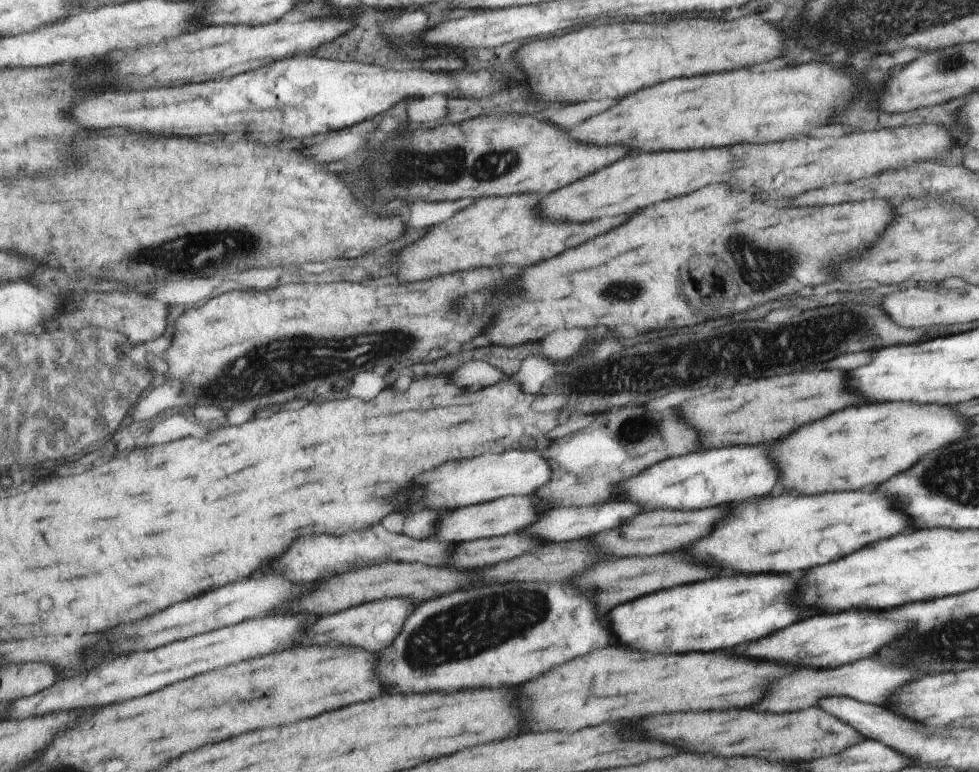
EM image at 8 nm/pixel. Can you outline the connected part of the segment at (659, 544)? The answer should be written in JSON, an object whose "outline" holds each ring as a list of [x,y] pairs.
{"outline":[[[705,508],[705,510],[693,510],[693,512],[669,512],[669,510],[653,510],[653,512],[641,512],[637,518],[625,520],[619,528],[599,532],[589,536],[591,544],[595,544],[601,552],[601,556],[613,556],[613,558],[623,558],[623,556],[653,556],[653,554],[663,554],[663,552],[675,552],[679,548],[689,546],[697,538],[705,536],[711,530],[711,524],[715,520],[723,518],[723,508]]]}

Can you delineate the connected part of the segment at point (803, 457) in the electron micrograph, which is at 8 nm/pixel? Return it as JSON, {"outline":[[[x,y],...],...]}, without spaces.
{"outline":[[[901,402],[851,406],[775,442],[777,482],[785,492],[793,490],[795,494],[873,488],[889,476],[909,468],[917,456],[943,448],[963,436],[963,418],[953,416],[947,406],[915,406]]]}

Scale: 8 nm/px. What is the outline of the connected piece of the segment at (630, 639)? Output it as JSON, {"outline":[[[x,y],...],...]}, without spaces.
{"outline":[[[719,576],[705,582],[653,592],[621,606],[617,604],[607,612],[605,626],[611,628],[611,634],[621,644],[653,654],[711,652],[731,650],[735,646],[743,648],[747,642],[785,628],[801,616],[801,608],[787,602],[791,592],[795,592],[795,582],[783,576]]]}

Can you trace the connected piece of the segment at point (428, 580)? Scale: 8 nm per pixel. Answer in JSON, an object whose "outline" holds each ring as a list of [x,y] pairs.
{"outline":[[[383,564],[375,568],[361,568],[347,574],[339,574],[335,578],[323,580],[317,588],[303,598],[295,600],[289,606],[291,614],[335,614],[347,610],[351,606],[359,606],[363,602],[373,602],[381,598],[397,598],[397,596],[413,596],[415,602],[425,602],[435,596],[451,592],[459,582],[465,582],[467,576],[453,568],[431,568],[423,564]]]}

